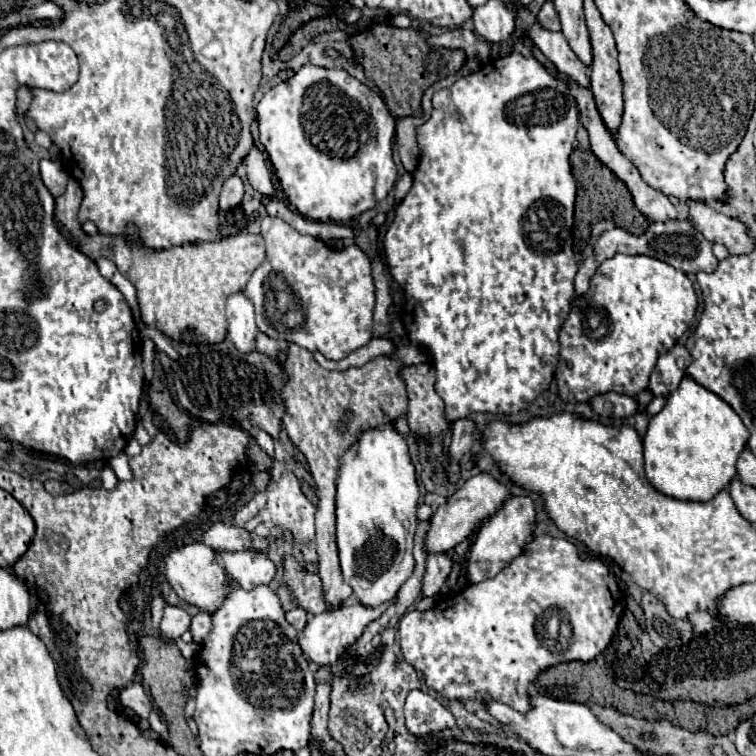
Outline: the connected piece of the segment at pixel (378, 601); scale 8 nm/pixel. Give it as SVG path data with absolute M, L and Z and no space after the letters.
M380 425L378 429L368 429L356 445L352 445L342 457L342 467L338 471L338 493L336 493L336 537L340 565L344 581L354 589L354 595L364 607L378 607L392 601L402 587L402 583L414 571L414 531L418 525L416 503L420 491L414 475L414 465L408 457L408 445L398 435L392 425Z

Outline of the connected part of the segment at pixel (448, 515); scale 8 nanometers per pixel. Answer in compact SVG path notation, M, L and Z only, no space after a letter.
M478 473L474 477L470 477L452 497L448 497L448 501L444 505L438 507L438 511L432 515L430 519L430 531L426 537L426 549L428 553L442 553L442 551L450 551L452 547L456 547L458 543L462 543L476 527L478 523L482 523L484 519L492 517L502 505L504 501L510 497L508 489L504 483L500 483L498 479L494 479L490 473Z

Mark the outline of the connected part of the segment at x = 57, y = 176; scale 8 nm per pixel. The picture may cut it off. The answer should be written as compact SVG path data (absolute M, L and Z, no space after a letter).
M42 159L40 161L40 177L44 181L44 185L48 187L48 191L58 197L66 191L66 183L68 183L68 173L64 171L64 167L52 159Z

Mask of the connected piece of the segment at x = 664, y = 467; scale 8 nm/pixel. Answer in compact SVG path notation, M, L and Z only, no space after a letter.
M686 375L680 383L680 389L676 389L668 397L664 409L656 413L648 423L648 431L642 441L646 477L660 493L668 497L682 501L710 501L718 491L726 489L730 481L736 477L736 459L740 451L746 447L748 437L750 433L744 427L738 413L716 393L708 391L690 375Z

